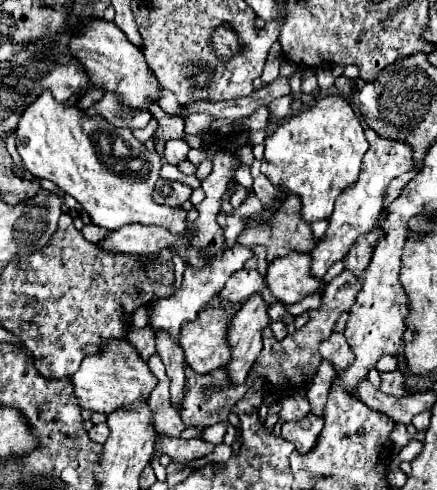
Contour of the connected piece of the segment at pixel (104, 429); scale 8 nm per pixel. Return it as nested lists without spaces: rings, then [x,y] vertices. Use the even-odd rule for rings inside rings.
[[[105,422],[94,424],[94,426],[92,426],[92,430],[90,430],[88,434],[90,434],[90,438],[92,438],[94,442],[104,444],[104,442],[106,442],[106,438],[108,438],[108,432],[110,432],[110,430],[108,430],[108,424]]]

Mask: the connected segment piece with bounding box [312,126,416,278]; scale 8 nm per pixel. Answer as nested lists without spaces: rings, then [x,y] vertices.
[[[366,126],[366,138],[370,142],[370,148],[364,156],[364,166],[360,172],[358,182],[344,190],[334,206],[334,212],[330,216],[330,226],[326,230],[326,236],[316,244],[316,248],[312,250],[312,274],[316,278],[322,278],[326,274],[326,270],[342,260],[348,250],[356,244],[356,240],[376,228],[380,228],[382,220],[384,220],[384,198],[386,198],[386,190],[390,186],[390,182],[406,172],[416,170],[416,162],[412,158],[412,148],[410,144],[404,144],[402,140],[388,140],[388,138],[380,138],[374,130],[370,130]]]

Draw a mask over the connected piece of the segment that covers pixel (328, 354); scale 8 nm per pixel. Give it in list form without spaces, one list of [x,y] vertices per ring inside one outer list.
[[[334,332],[328,340],[324,340],[320,344],[320,354],[322,354],[322,358],[326,358],[326,360],[330,360],[334,364],[336,372],[342,372],[354,360],[346,338],[342,334],[338,334],[338,332]]]

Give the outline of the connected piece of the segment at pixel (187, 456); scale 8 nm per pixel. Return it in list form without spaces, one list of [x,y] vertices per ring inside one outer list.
[[[158,435],[158,438],[156,438],[156,450],[172,456],[172,461],[178,463],[202,458],[202,456],[210,454],[214,448],[216,448],[214,444],[204,442],[204,440],[200,440],[200,437],[184,440]]]

